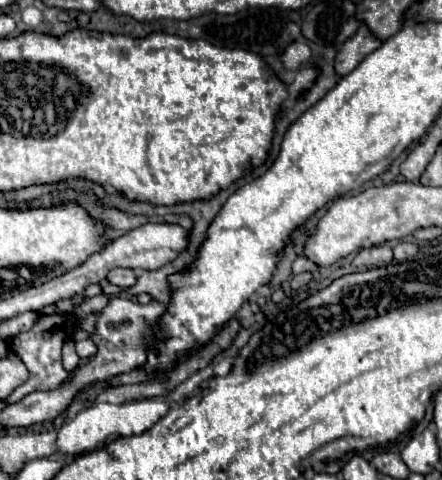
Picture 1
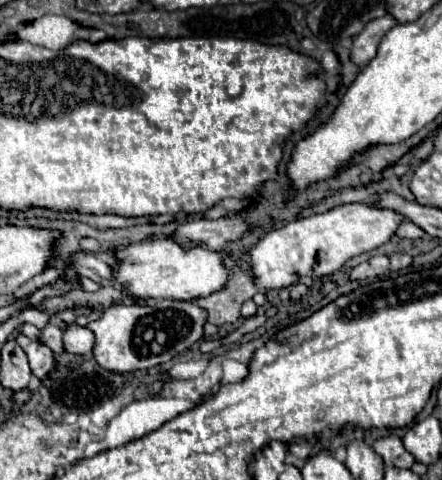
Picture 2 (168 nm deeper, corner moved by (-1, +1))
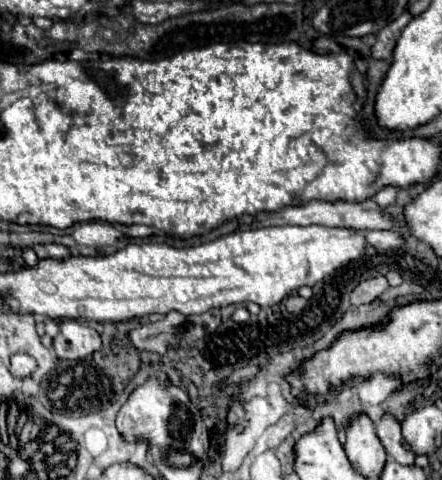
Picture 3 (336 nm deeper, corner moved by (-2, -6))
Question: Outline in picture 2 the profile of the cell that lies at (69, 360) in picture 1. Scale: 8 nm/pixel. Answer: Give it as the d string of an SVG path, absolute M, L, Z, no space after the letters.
M47 325L43 331L41 331L41 343L47 345L53 353L63 353L63 343L61 343L61 337L63 337L63 331L55 325Z

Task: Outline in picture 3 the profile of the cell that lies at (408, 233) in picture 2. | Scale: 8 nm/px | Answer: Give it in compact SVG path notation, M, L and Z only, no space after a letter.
M366 230L364 234L366 234L366 242L380 250L400 248L404 244L404 236L394 230Z

